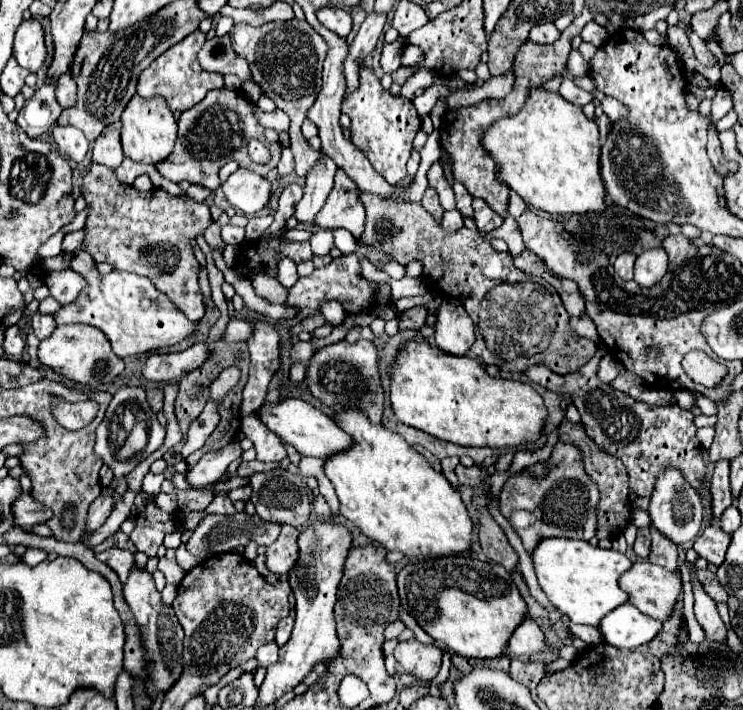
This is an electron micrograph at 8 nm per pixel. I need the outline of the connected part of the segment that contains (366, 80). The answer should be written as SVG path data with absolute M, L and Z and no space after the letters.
M362 65L362 71L358 71L358 81L358 89L346 95L342 101L342 113L350 117L350 141L368 157L378 175L382 175L391 185L400 184L407 175L406 163L412 141L420 131L420 117L412 101L384 89L380 77L376 77L368 67Z

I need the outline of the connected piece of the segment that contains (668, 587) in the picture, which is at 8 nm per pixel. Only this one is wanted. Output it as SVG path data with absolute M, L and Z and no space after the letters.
M648 559L632 563L630 571L624 571L618 585L630 595L630 603L644 615L666 621L676 605L682 581L676 573L670 573Z

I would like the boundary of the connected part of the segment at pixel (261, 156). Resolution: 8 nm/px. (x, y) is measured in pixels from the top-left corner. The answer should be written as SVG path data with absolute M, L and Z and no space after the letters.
M250 139L250 143L248 143L248 155L252 157L254 163L266 163L266 161L270 161L270 149L264 143L260 143L258 139Z

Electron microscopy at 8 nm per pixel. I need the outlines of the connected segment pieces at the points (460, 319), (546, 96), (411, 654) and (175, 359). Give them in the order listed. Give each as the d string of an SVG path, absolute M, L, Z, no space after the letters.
M444 301L436 309L436 345L454 355L466 355L474 343L474 323L460 301Z
M534 87L530 91L522 111L514 117L502 117L482 135L484 151L494 159L500 167L498 179L506 183L512 191L516 191L524 203L542 209L554 215L566 213L586 213L586 211L602 211L606 209L606 189L600 177L600 143L598 143L598 127L594 121L586 119L582 107L566 101L560 93L546 91L544 87Z
M418 639L398 643L394 657L406 673L414 675L422 683L430 683L442 665L442 651L434 645L424 645Z
M196 343L180 353L166 355L148 355L148 361L142 365L142 377L156 383L180 381L182 375L190 373L194 367L200 367L208 357L208 347L204 343Z

